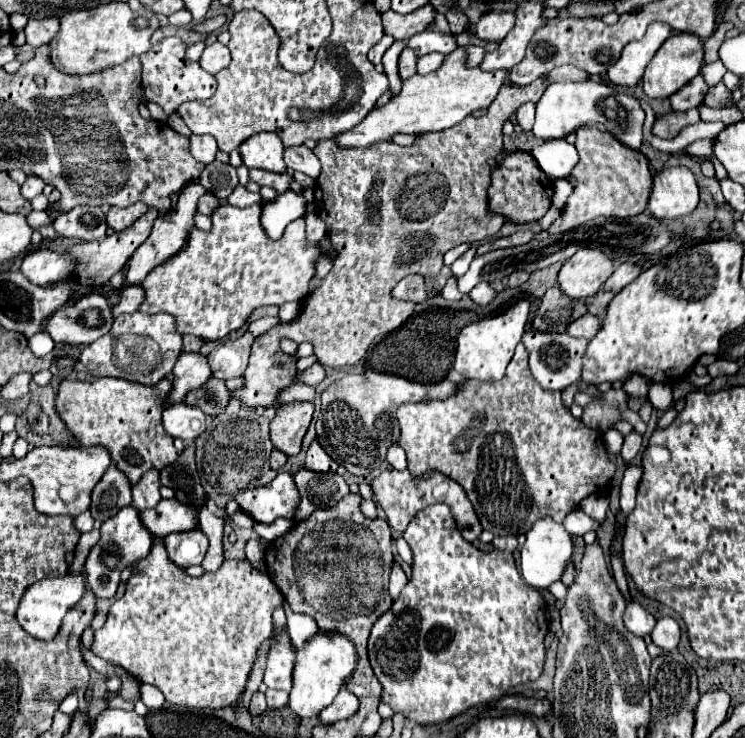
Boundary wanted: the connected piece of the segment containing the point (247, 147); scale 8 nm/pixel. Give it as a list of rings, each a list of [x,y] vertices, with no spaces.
[[[253,134],[241,146],[241,158],[247,168],[261,168],[271,172],[285,172],[283,162],[283,142],[275,134]]]

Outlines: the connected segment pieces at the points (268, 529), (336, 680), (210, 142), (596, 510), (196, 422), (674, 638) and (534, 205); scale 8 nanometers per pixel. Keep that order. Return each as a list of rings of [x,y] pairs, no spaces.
[[[275,520],[273,524],[261,524],[261,522],[255,522],[255,532],[265,538],[267,542],[273,542],[275,538],[281,538],[285,536],[285,532],[293,526],[293,520]]]
[[[317,632],[311,636],[303,648],[295,650],[295,666],[293,666],[293,690],[289,692],[289,708],[299,718],[317,716],[323,708],[327,708],[341,686],[353,674],[357,666],[357,652],[349,638],[345,636],[329,636],[327,632]]]
[[[191,136],[191,154],[197,162],[209,164],[215,160],[217,154],[217,142],[211,136]]]
[[[603,494],[589,496],[589,498],[585,498],[585,500],[581,502],[581,510],[583,510],[589,518],[593,518],[593,520],[597,520],[597,522],[603,522],[603,520],[605,520],[607,508],[609,508],[609,500],[607,500],[607,496],[603,496]]]
[[[181,402],[163,410],[163,426],[169,436],[193,442],[205,432],[205,414],[199,408]]]
[[[663,616],[663,618],[657,620],[657,626],[653,628],[651,640],[653,640],[653,644],[659,646],[661,650],[671,652],[671,650],[675,650],[677,644],[679,644],[679,634],[681,634],[679,624],[677,624],[673,618]]]
[[[515,152],[507,156],[503,164],[493,170],[491,178],[493,180],[489,186],[489,206],[493,212],[503,214],[511,222],[537,222],[551,206],[551,182],[537,166],[535,158],[527,152]]]

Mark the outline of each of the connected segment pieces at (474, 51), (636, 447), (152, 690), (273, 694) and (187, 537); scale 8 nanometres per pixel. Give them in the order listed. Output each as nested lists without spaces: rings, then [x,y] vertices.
[[[467,44],[467,46],[463,46],[463,50],[465,50],[465,54],[467,54],[467,64],[469,64],[469,68],[471,68],[471,66],[479,66],[479,64],[483,62],[483,58],[485,58],[485,50],[483,50],[481,46]]]
[[[633,430],[633,432],[629,432],[627,436],[625,436],[625,442],[623,442],[623,448],[621,448],[621,456],[625,458],[625,462],[631,462],[631,460],[635,460],[637,458],[637,454],[639,454],[639,450],[641,450],[641,434],[637,432],[637,430]]]
[[[140,683],[139,689],[141,700],[149,711],[159,710],[159,708],[163,707],[165,698],[158,688],[150,684]]]
[[[267,690],[265,696],[267,696],[267,706],[271,708],[281,708],[287,704],[287,692],[283,690]]]
[[[189,530],[189,532],[177,532],[165,536],[165,548],[171,558],[181,568],[201,564],[207,552],[207,536],[201,530]]]

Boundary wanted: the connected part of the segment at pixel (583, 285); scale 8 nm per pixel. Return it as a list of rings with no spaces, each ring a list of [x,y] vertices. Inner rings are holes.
[[[577,250],[559,270],[557,286],[569,298],[585,300],[597,294],[603,282],[613,274],[613,262],[597,250]]]

